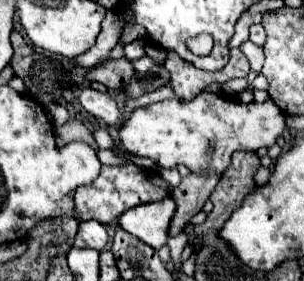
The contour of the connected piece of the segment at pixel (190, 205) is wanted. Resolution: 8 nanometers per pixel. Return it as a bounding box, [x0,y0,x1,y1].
[170,173,220,235]

